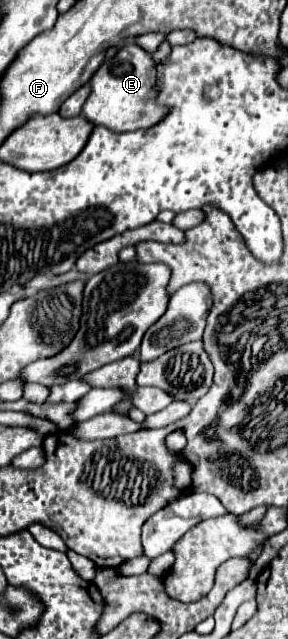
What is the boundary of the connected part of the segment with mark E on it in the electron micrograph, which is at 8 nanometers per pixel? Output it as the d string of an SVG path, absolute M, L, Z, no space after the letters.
M130 41L124 47L120 47L112 59L106 59L98 67L98 71L92 75L90 97L86 99L86 103L82 107L82 117L88 119L92 125L108 127L110 131L134 131L138 127L154 125L158 119L162 119L162 115L166 115L166 109L158 107L154 103L154 61L142 47L138 47L136 43Z

